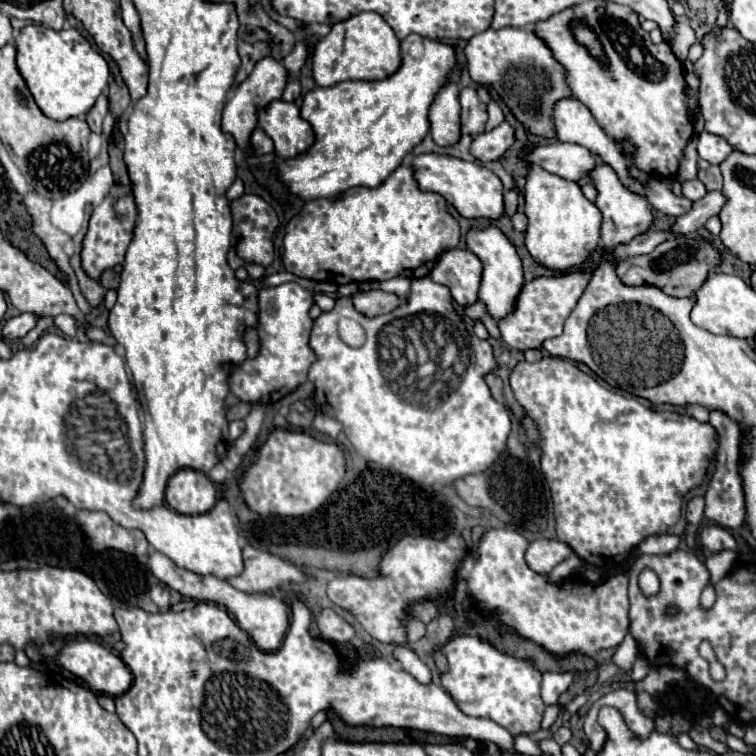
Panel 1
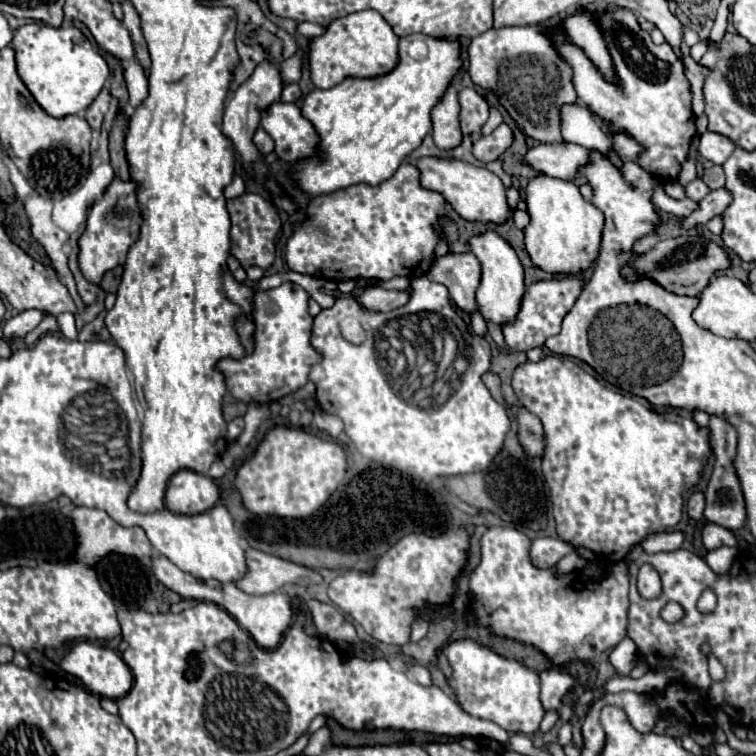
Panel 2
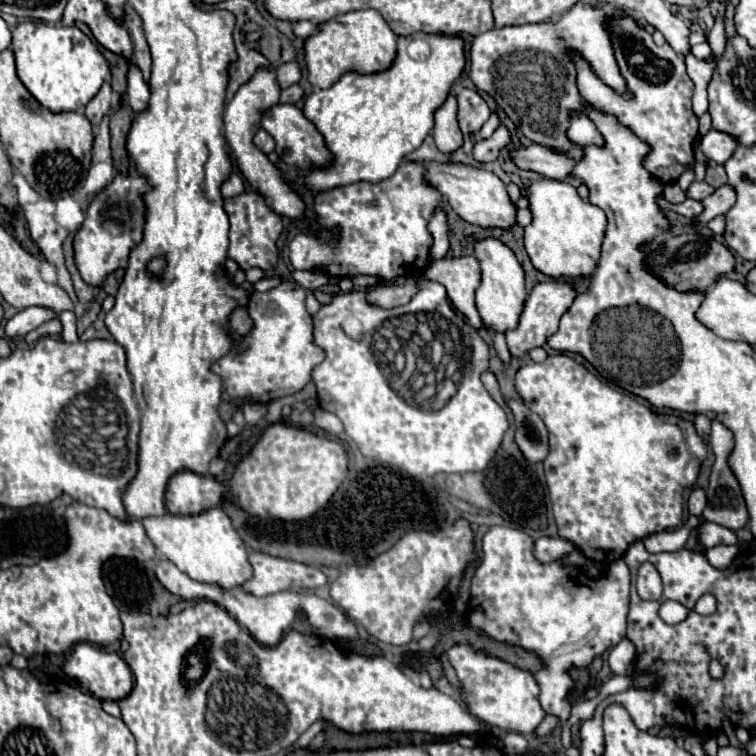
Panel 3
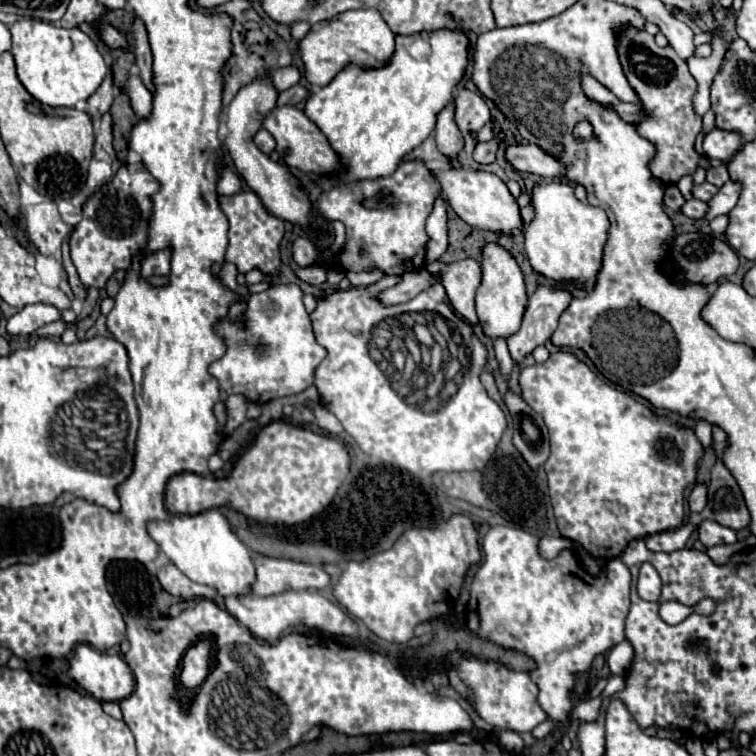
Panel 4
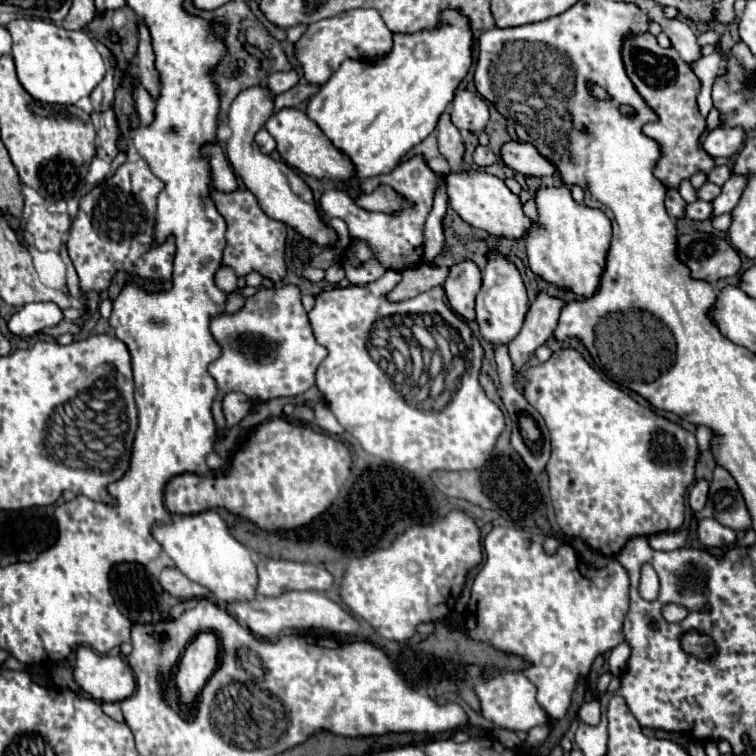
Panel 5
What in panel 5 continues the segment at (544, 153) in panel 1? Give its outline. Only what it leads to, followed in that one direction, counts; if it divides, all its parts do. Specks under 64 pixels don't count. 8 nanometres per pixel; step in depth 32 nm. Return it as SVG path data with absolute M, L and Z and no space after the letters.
M516 140L504 142L500 158L510 170L524 176L554 176L554 166L542 158L532 144L520 144Z

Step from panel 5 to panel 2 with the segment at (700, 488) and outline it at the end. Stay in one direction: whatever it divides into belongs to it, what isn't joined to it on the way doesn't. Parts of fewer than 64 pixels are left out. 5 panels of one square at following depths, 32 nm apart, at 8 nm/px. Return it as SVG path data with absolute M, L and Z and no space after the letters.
M694 492L694 494L690 496L690 500L688 500L688 506L686 506L688 516L690 516L690 518L694 518L694 520L700 520L700 518L702 518L704 504L706 504L704 494L702 494L702 492Z

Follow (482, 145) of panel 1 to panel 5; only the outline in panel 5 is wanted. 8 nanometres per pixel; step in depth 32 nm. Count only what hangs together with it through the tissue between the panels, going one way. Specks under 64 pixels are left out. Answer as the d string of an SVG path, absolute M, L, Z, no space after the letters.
M478 146L476 152L474 152L474 156L472 156L472 160L474 160L478 166L486 168L486 166L490 166L490 164L496 162L496 156L494 156L494 152L492 152L490 146Z

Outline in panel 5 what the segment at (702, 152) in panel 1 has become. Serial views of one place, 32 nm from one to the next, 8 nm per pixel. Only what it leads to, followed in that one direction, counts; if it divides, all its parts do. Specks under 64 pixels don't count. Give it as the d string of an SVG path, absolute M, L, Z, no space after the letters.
M722 126L722 128L716 128L716 130L708 132L702 146L714 158L720 158L720 156L734 158L736 152L742 148L744 138L746 138L744 128L740 128L740 126L736 126L736 128Z

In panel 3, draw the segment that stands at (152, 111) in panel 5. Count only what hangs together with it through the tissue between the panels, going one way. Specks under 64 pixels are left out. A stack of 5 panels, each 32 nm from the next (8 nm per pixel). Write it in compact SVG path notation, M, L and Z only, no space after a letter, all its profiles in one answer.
M130 70L128 74L128 106L134 112L144 112L144 108L148 108L148 96L150 96L150 88L144 82L140 70Z

